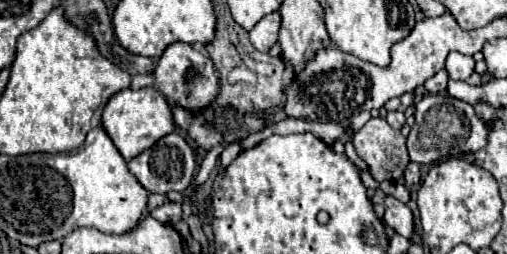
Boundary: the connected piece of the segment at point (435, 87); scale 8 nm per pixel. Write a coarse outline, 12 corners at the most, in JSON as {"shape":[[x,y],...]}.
{"shape":[[439,70],[425,82],[427,92],[435,94],[447,88],[449,74]]}

